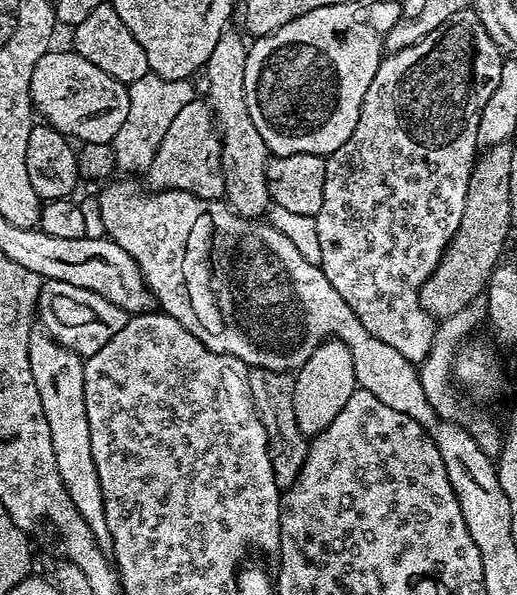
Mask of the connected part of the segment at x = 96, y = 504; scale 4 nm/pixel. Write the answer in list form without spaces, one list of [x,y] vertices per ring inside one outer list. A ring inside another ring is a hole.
[[[34,332],[30,336],[30,368],[34,372],[34,384],[38,384],[38,396],[42,399],[42,412],[46,412],[46,424],[50,424],[50,440],[54,440],[54,460],[58,460],[58,476],[62,476],[62,484],[78,512],[82,512],[82,520],[86,520],[90,532],[101,544],[108,542],[108,529],[106,528],[106,512],[102,500],[102,484],[98,484],[98,468],[94,468],[94,452],[90,452],[90,424],[86,420],[86,404],[84,403],[84,359],[75,354],[70,348],[66,348],[61,342],[55,342],[49,334]]]

